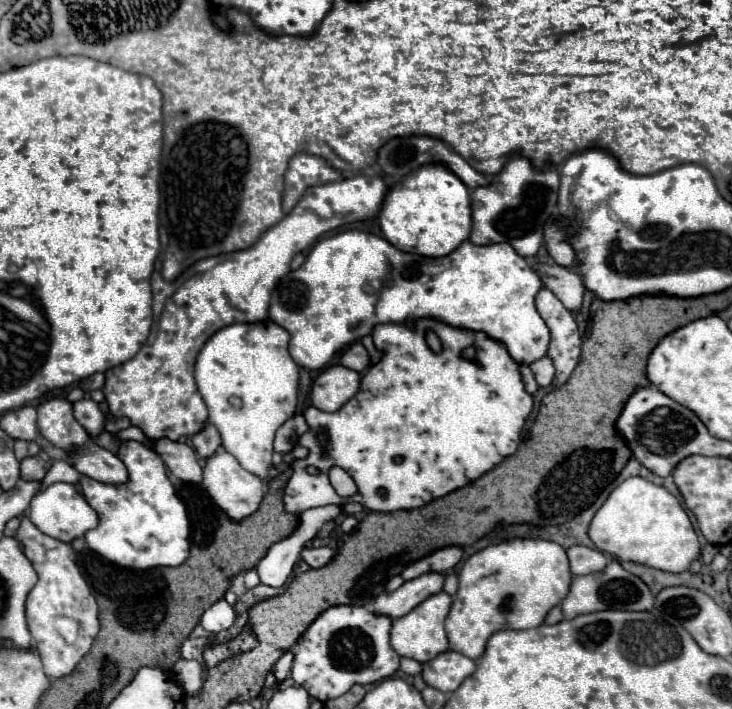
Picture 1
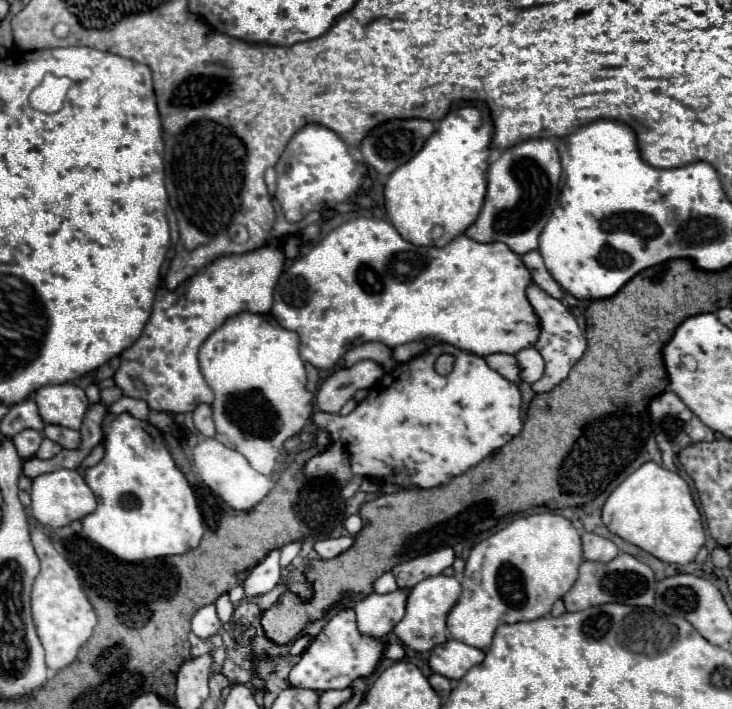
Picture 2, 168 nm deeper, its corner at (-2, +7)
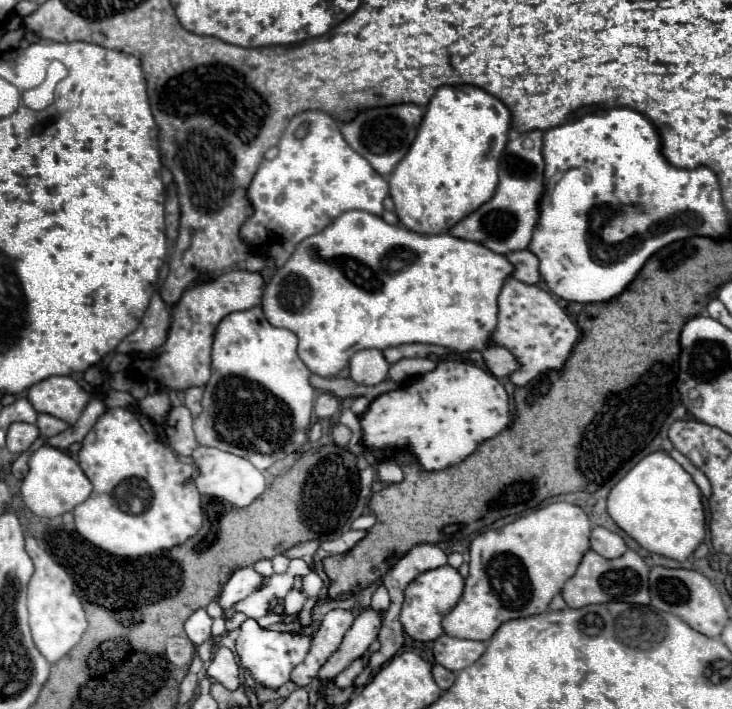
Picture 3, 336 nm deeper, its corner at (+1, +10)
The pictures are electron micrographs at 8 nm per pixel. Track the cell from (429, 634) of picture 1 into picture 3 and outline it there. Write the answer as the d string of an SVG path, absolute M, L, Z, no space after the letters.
M446 564L442 568L436 568L436 570L420 574L418 580L414 580L408 588L406 588L406 596L404 596L404 604L402 604L402 612L400 612L404 632L416 642L436 640L442 634L442 624L440 624L442 616L446 612L450 612L454 608L454 604L462 596L464 578L458 574L456 568Z

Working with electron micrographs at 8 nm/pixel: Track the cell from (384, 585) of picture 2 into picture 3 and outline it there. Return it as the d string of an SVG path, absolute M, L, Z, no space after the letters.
M380 584L378 588L376 588L376 592L372 594L372 608L376 608L376 610L386 610L388 608L388 604L390 604L390 598L388 598L388 592L386 592L386 586L384 584Z

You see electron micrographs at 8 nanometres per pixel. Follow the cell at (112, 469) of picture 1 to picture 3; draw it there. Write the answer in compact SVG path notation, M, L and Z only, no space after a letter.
M38 414L36 426L40 428L40 434L42 434L44 438L56 436L58 432L64 432L64 430L68 428L68 424L66 424L64 420L58 420L58 418L50 416L50 414Z

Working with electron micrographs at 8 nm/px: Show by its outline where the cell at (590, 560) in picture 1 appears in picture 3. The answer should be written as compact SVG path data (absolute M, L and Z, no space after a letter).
M596 526L592 530L590 548L594 552L598 552L600 556L606 556L606 558L618 558L618 556L622 556L626 552L624 540L618 534L614 534L614 532L610 532L610 530L602 528L602 526Z

